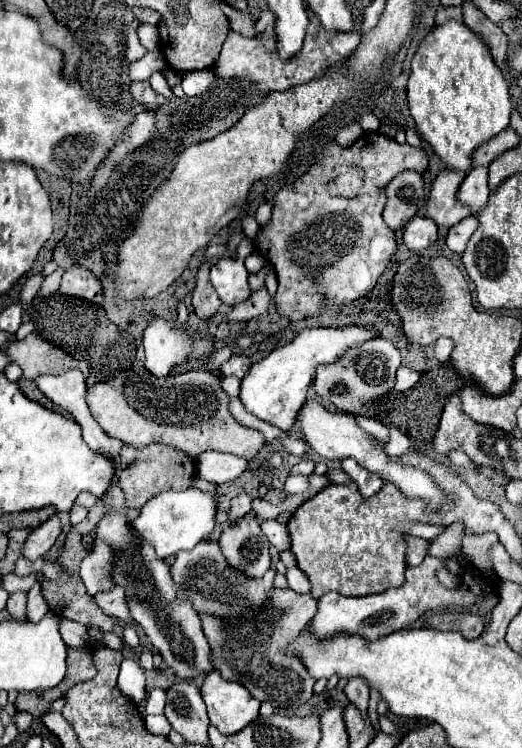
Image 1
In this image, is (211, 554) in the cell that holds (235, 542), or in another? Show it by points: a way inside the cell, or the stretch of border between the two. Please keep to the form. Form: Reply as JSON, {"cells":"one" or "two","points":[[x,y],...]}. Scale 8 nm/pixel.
{"cells":"two","points":[[217,538],[229,565],[242,570],[249,577],[260,579],[271,568]]}

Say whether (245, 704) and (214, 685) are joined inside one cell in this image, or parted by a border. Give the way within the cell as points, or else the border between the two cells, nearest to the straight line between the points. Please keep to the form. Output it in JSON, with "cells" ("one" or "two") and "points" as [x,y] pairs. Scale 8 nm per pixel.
{"cells":"one","points":[[231,689]]}

